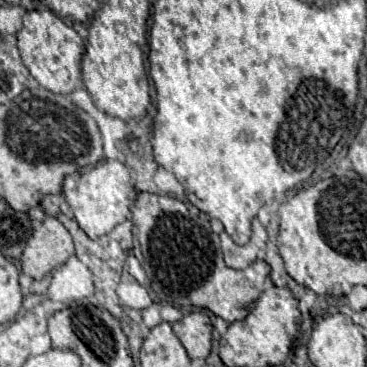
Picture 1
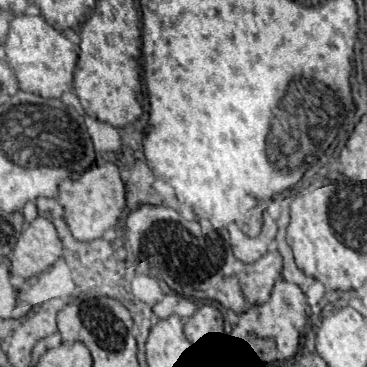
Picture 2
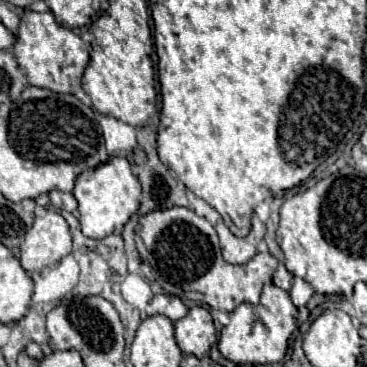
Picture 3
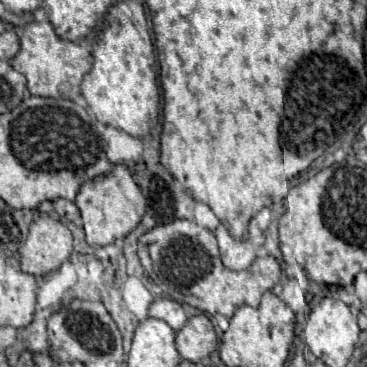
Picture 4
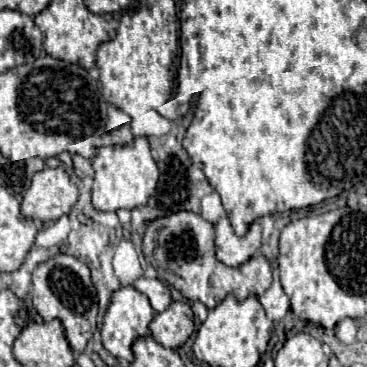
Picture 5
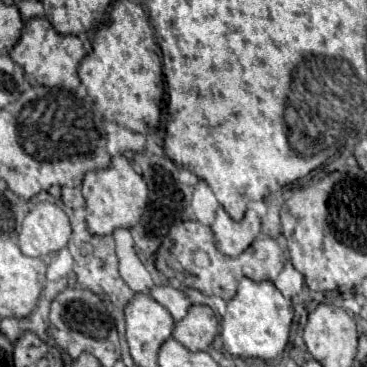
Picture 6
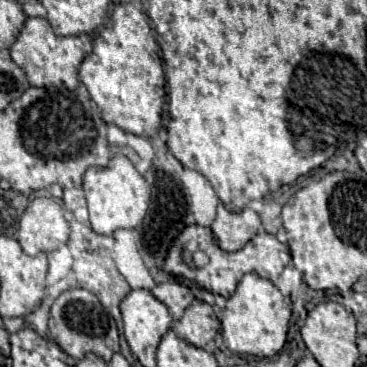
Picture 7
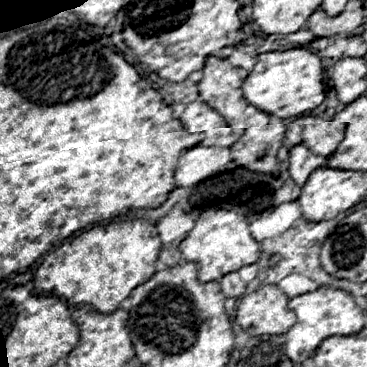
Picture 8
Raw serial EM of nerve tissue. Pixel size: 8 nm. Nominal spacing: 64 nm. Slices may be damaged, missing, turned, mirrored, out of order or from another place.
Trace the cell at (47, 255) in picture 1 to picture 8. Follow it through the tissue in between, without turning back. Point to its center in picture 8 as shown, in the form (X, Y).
(265, 310)

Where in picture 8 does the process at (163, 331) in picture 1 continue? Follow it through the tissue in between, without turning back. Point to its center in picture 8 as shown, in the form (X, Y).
(329, 192)

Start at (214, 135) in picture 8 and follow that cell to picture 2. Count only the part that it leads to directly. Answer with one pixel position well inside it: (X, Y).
(246, 249)

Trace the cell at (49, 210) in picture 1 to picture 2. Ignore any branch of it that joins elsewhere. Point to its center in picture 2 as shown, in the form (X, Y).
(50, 206)

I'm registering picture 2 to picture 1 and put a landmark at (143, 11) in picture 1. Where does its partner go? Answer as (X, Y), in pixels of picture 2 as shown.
(133, 15)

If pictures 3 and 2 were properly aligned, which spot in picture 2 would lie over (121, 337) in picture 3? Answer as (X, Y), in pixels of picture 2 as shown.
(131, 333)

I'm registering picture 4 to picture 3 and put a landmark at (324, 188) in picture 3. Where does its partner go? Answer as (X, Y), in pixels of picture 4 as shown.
(324, 179)

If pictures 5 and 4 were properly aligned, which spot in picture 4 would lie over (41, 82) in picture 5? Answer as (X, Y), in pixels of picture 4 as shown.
(32, 123)

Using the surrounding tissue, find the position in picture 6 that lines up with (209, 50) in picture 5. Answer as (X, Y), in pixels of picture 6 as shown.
(187, 42)

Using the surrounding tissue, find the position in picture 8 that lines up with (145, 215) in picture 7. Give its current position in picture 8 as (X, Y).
(232, 213)

